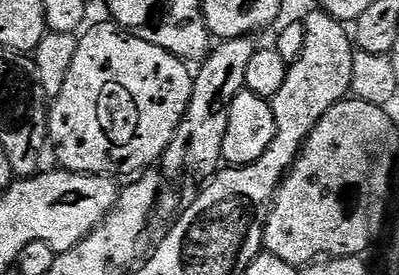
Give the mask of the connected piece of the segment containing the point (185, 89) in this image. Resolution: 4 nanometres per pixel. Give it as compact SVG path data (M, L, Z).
M112 22L88 28L80 33L63 90L59 90L47 108L51 152L57 155L61 163L58 165L66 172L108 174L114 178L120 177L120 172L140 174L152 169L165 155L167 146L171 146L175 130L179 130L179 122L183 122L183 114L187 114L191 102L194 73L190 65L175 54L151 46L151 42L143 42L143 38L131 35Z

